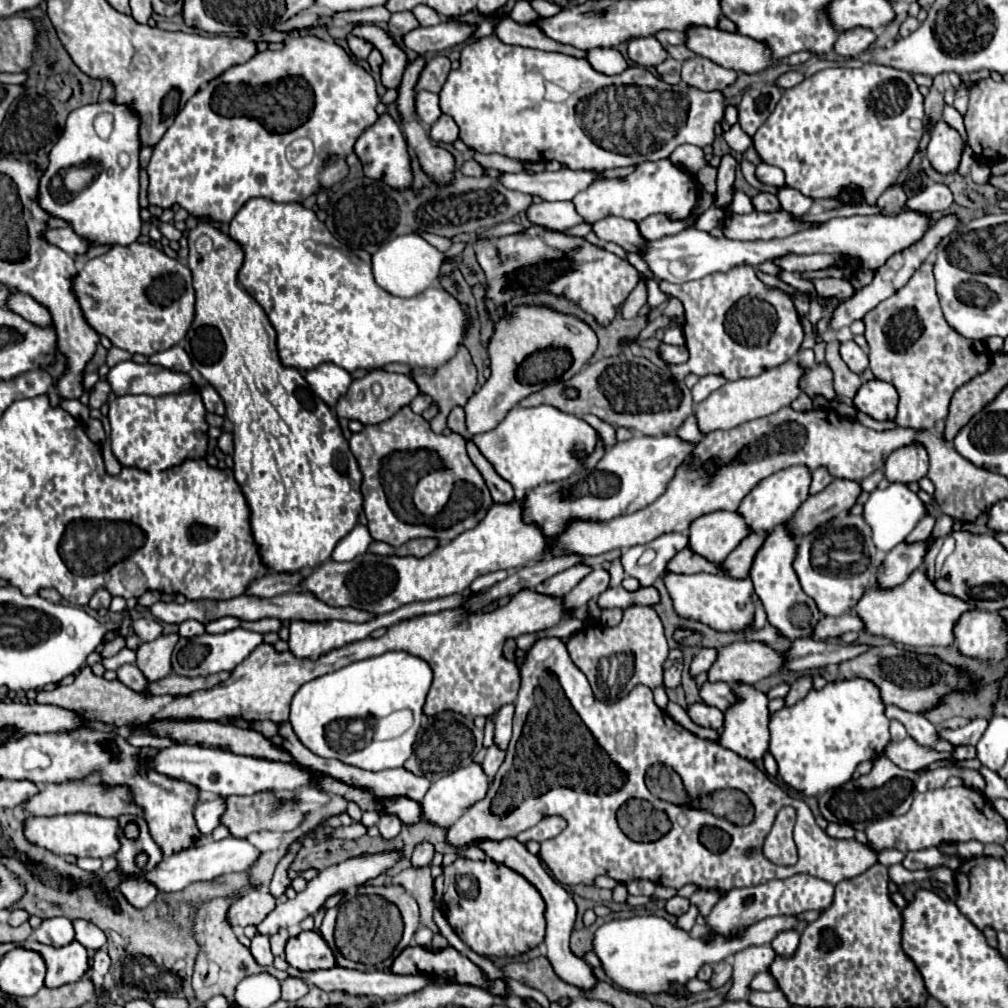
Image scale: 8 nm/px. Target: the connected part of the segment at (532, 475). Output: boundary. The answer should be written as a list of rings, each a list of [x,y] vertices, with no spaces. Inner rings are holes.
[[[539,405],[529,409],[513,407],[493,431],[469,436],[465,440],[473,441],[495,471],[513,485],[517,495],[521,495],[541,483],[567,479],[581,469],[587,457],[595,453],[597,431],[581,417],[561,413],[551,405]]]

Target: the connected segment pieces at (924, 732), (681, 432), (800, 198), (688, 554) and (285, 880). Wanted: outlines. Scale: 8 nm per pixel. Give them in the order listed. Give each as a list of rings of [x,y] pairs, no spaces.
[[[889,705],[885,709],[887,717],[889,719],[897,719],[905,725],[907,733],[917,739],[921,745],[929,745],[929,747],[935,747],[939,751],[951,751],[951,743],[943,741],[937,737],[935,733],[935,727],[923,717],[923,715],[915,715],[911,711],[905,711],[905,709],[897,709],[897,705]]]
[[[693,415],[677,429],[677,437],[681,437],[681,441],[689,441],[689,443],[699,443],[703,439],[703,431],[699,429],[697,419]]]
[[[783,185],[777,189],[777,199],[781,201],[785,211],[789,211],[797,217],[805,215],[813,205],[813,197],[805,197],[803,193],[797,193],[797,189],[793,189],[789,185]]]
[[[689,547],[679,551],[667,565],[669,571],[673,573],[715,573],[715,575],[725,575],[725,569],[721,569],[721,563],[713,563],[713,561],[705,561],[705,557],[697,557],[697,553],[693,553]]]
[[[297,841],[297,843],[289,849],[289,853],[279,861],[279,865],[277,865],[275,873],[273,873],[273,879],[271,879],[269,891],[271,891],[277,899],[279,899],[281,895],[285,895],[287,887],[291,887],[291,879],[289,879],[289,875],[287,875],[287,867],[291,865],[291,861],[293,861],[295,853],[297,853],[301,847],[303,847],[303,841]]]

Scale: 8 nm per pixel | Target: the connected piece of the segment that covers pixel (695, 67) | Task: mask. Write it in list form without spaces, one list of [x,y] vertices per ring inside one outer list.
[[[693,57],[683,63],[681,69],[683,83],[703,89],[703,91],[715,91],[725,89],[737,79],[737,73],[733,69],[725,69],[705,57]]]

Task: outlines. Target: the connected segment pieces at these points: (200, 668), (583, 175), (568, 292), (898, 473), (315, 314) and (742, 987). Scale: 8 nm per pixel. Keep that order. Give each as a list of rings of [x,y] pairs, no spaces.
[[[233,629],[221,635],[199,635],[195,637],[197,643],[201,645],[209,645],[211,651],[205,657],[205,661],[201,665],[197,665],[195,669],[187,669],[187,665],[181,665],[181,651],[185,647],[187,639],[179,639],[179,643],[173,649],[173,671],[177,675],[185,675],[185,677],[197,677],[197,675],[209,675],[209,673],[219,673],[219,671],[233,671],[261,641],[261,633],[249,631],[249,629]]]
[[[563,167],[557,173],[505,173],[499,181],[507,189],[515,189],[529,195],[539,195],[545,201],[569,201],[579,191],[585,191],[593,181],[603,179],[599,171],[573,171]]]
[[[529,225],[515,235],[477,239],[475,257],[487,279],[485,309],[493,323],[509,311],[507,303],[515,303],[517,297],[547,291],[577,303],[585,313],[593,315],[597,323],[607,327],[639,283],[639,271],[629,261],[589,243],[585,237],[565,235],[563,231],[551,231],[541,225]]]
[[[921,443],[895,449],[885,461],[885,477],[891,483],[919,481],[921,477],[927,475],[927,469],[929,469],[929,457],[927,457],[927,449]]]
[[[255,197],[233,217],[227,235],[243,249],[245,261],[237,275],[239,283],[269,315],[277,331],[279,359],[285,367],[309,371],[321,363],[335,363],[353,373],[355,369],[405,363],[409,367],[435,369],[455,355],[465,333],[465,307],[441,287],[429,287],[409,299],[383,291],[373,281],[369,253],[345,249],[311,209],[299,203],[275,203]]]
[[[751,945],[733,955],[733,983],[725,993],[729,1001],[745,999],[749,991],[749,983],[759,971],[767,971],[771,961],[775,959],[775,949],[771,945]]]

